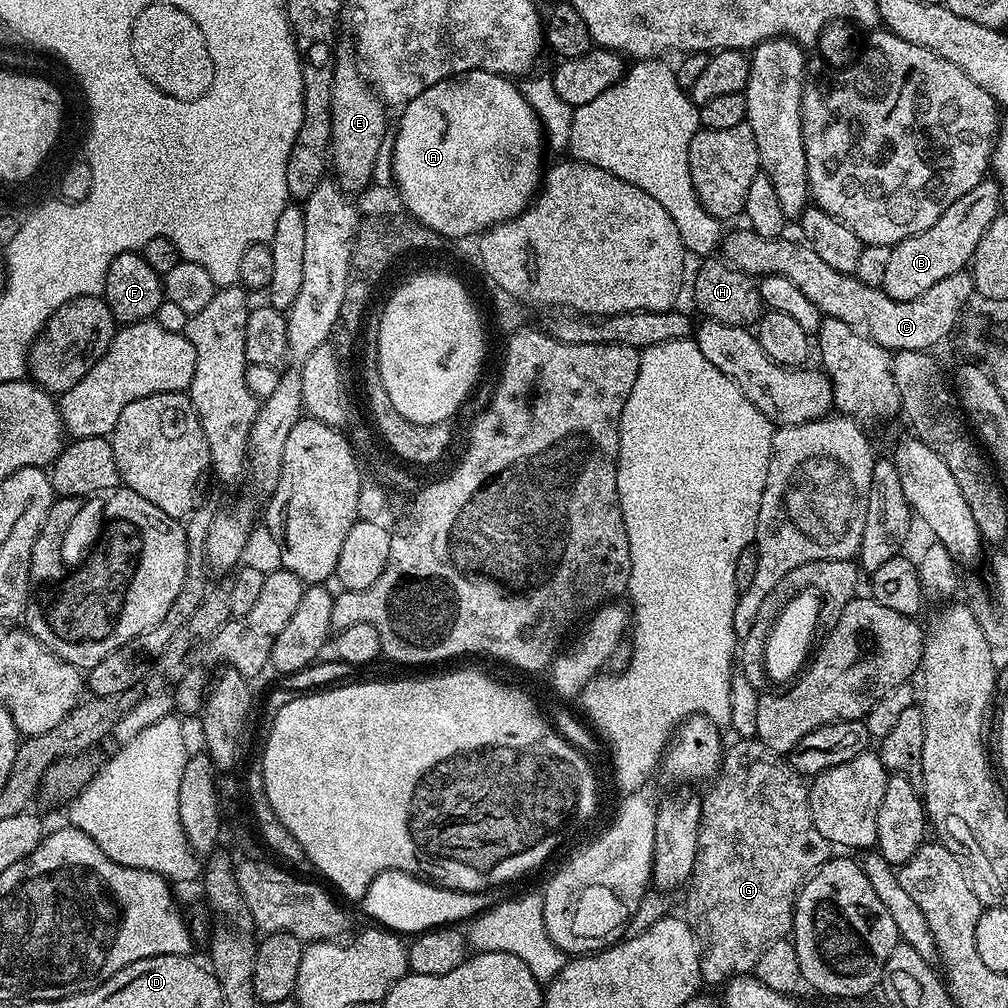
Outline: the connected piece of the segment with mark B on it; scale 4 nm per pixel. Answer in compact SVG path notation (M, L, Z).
M985 178L974 190L950 202L934 226L891 245L886 274L882 278L884 292L895 300L913 300L926 294L930 286L942 282L942 278L965 271L971 265L974 250L978 250L978 242L982 242L982 234L986 234L986 226L1001 212L1000 186L995 179Z

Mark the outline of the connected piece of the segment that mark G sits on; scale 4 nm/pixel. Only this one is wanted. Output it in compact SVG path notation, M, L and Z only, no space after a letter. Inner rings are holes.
M755 738L740 740L737 744L728 744L722 757L722 763L718 775L711 781L712 789L708 793L703 793L700 802L700 825L698 826L698 850L696 851L696 861L692 878L686 885L688 892L688 913L686 919L688 925L692 927L692 932L696 936L696 947L700 950L700 979L705 985L723 985L734 976L743 976L751 973L755 969L758 958L770 942L785 939L792 931L792 915L796 912L796 896L800 893L800 887L804 881L812 875L816 869L822 867L824 863L833 855L833 845L829 844L822 834L818 834L818 826L814 826L814 818L808 809L808 789L805 777L798 775L794 769L788 765L787 759L781 753L770 750Z

